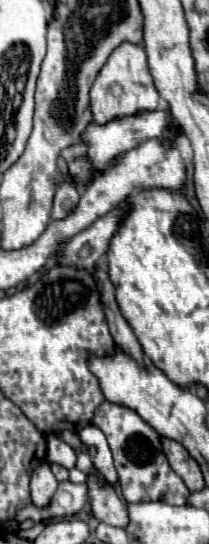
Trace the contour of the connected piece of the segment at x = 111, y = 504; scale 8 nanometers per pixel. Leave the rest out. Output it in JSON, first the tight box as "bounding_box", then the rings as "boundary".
{"bounding_box":[87,472,127,528],"boundary":[[[93,472],[87,474],[87,496],[91,504],[91,512],[99,522],[125,528],[127,526],[127,512],[123,500],[117,496],[113,486],[101,484],[101,478]]]}

